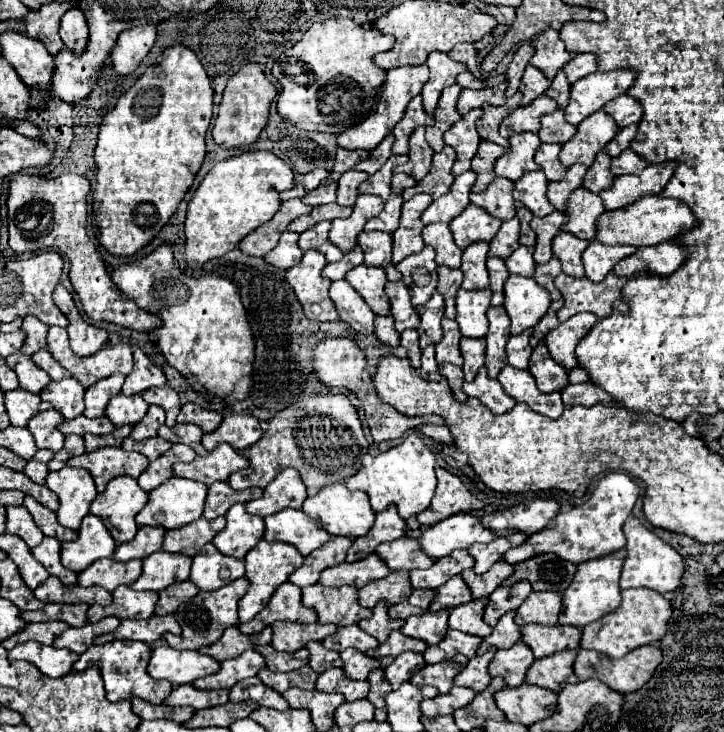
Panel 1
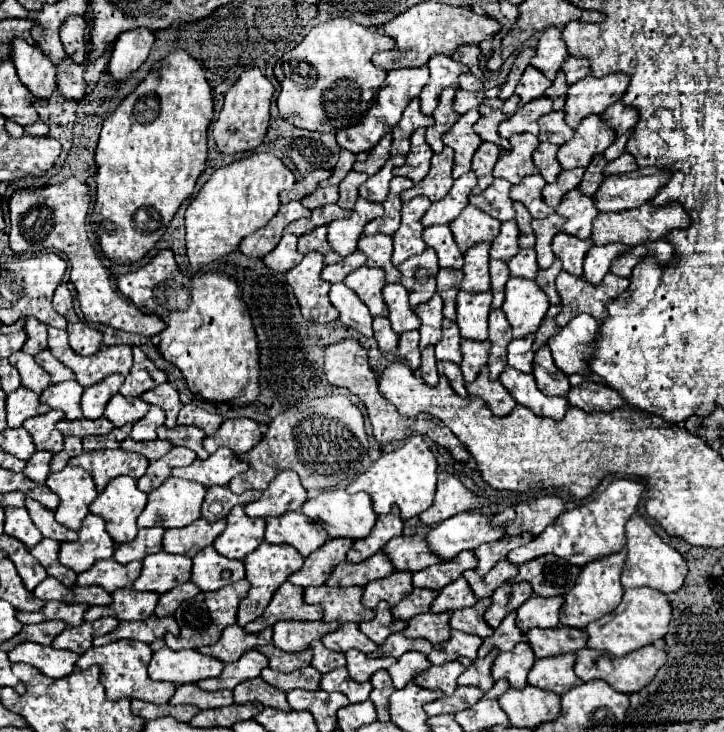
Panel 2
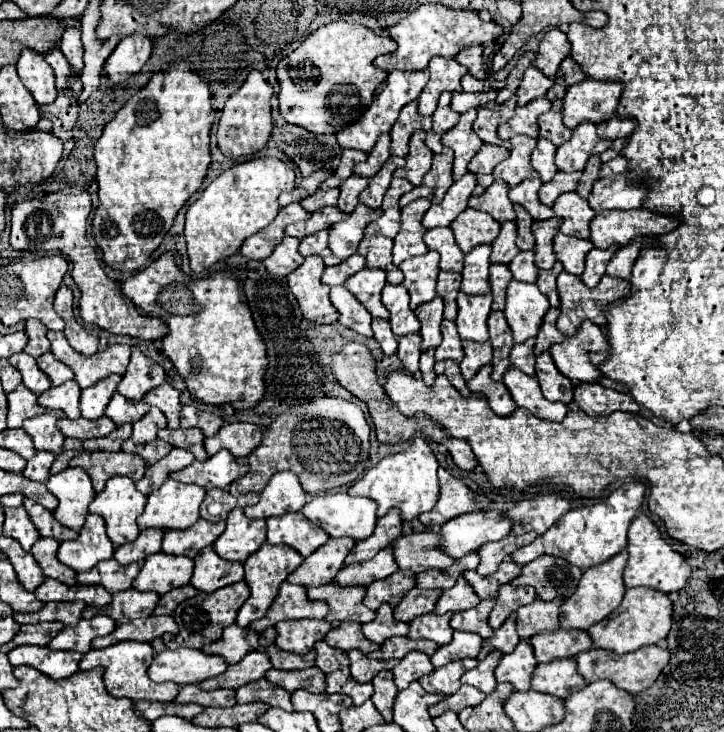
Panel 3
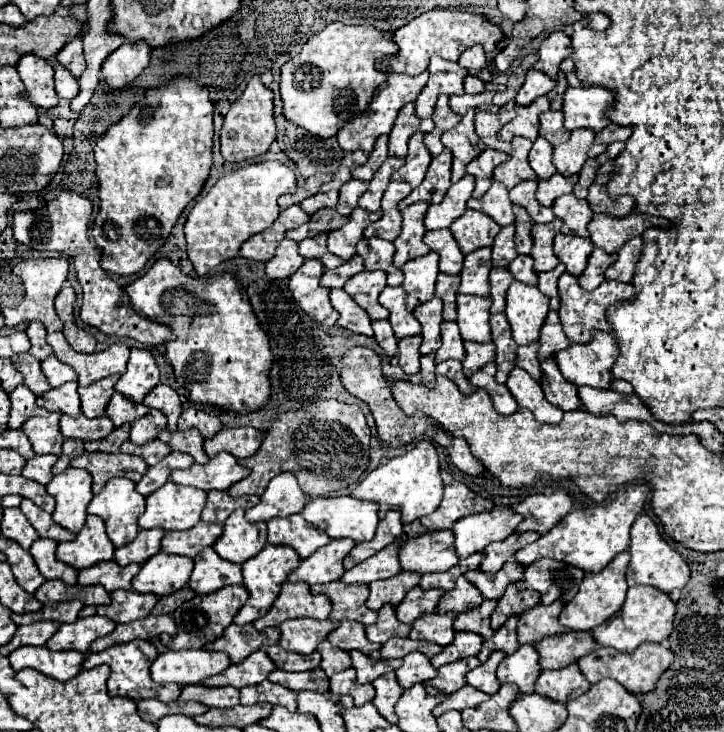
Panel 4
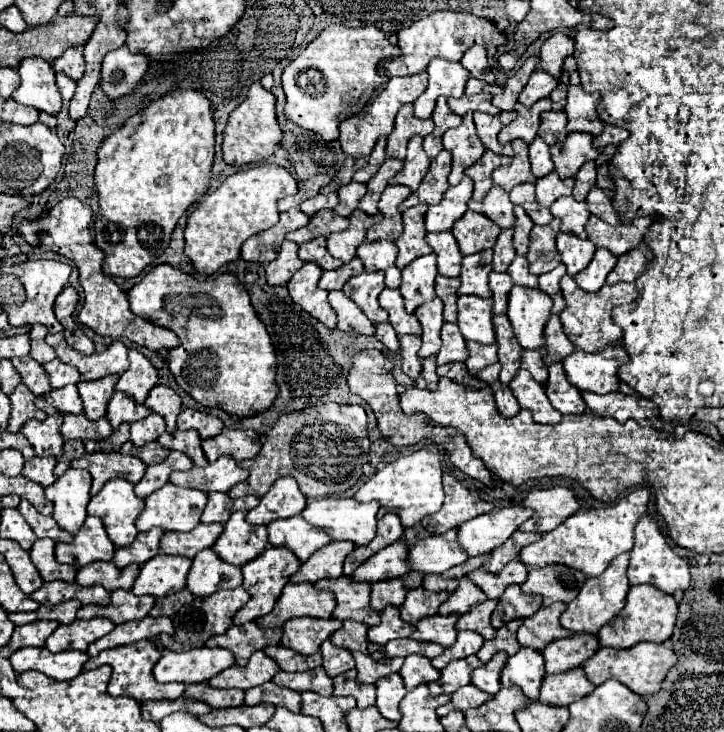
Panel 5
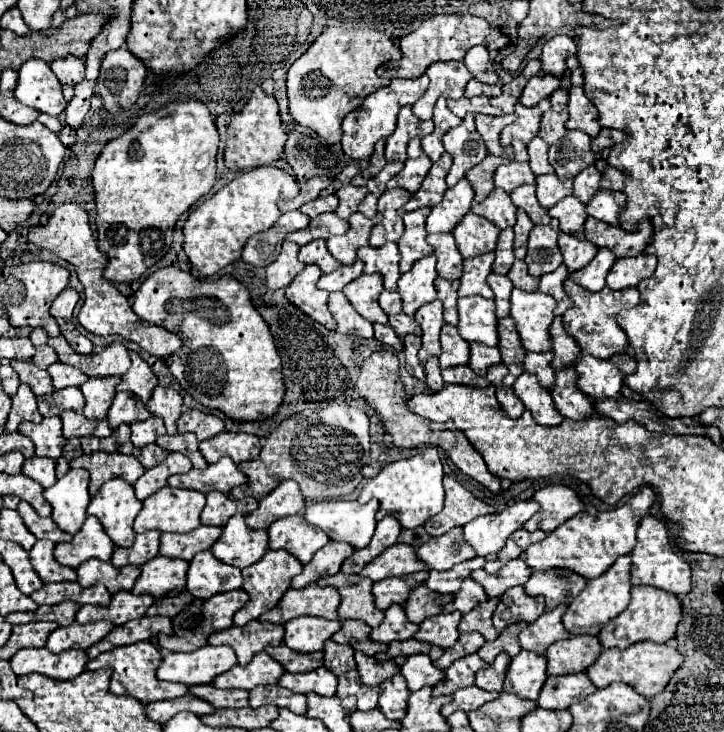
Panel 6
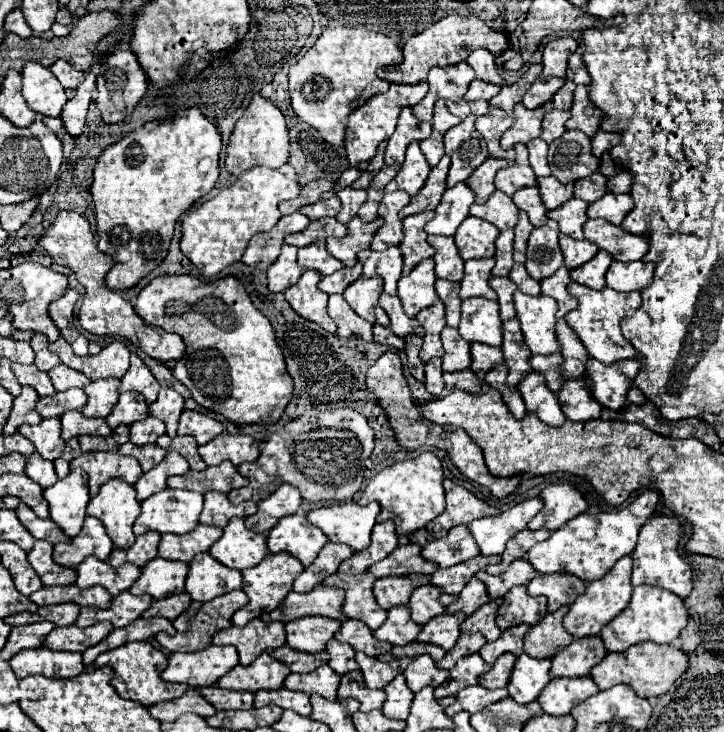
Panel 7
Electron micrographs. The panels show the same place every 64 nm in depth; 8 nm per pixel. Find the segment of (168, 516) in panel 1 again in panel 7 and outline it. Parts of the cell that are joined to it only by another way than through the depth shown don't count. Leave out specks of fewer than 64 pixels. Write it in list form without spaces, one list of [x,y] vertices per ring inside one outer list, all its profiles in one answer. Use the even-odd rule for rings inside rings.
[[[162,490],[142,502],[142,514],[134,524],[134,534],[140,536],[148,530],[160,534],[186,534],[198,526],[202,512],[202,496],[190,490]]]

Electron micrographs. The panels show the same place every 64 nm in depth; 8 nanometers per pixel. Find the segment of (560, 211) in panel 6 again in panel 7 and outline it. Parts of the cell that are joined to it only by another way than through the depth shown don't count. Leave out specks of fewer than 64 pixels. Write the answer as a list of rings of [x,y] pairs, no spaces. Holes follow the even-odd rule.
[[[572,198],[556,210],[548,210],[548,218],[556,220],[560,224],[562,234],[568,234],[574,240],[580,240],[580,238],[584,238],[582,236],[582,226],[588,220],[586,208],[588,208],[588,202]]]

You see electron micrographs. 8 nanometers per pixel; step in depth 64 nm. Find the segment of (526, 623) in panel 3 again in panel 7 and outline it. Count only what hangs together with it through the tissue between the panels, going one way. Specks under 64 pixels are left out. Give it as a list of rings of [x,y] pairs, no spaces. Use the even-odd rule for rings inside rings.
[[[562,606],[556,612],[544,616],[540,624],[532,626],[524,638],[524,652],[532,658],[552,658],[558,650],[566,648],[574,640],[562,626],[566,612],[568,606]]]

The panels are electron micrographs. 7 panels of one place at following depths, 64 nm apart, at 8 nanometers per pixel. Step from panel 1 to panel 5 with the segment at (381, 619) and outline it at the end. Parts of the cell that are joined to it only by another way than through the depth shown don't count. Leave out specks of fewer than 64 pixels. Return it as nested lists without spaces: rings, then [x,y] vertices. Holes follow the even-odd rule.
[[[388,606],[382,610],[382,622],[368,630],[368,638],[372,642],[384,646],[386,642],[390,642],[394,638],[408,638],[414,630],[416,630],[416,626],[404,622],[400,618],[400,610],[396,606]]]

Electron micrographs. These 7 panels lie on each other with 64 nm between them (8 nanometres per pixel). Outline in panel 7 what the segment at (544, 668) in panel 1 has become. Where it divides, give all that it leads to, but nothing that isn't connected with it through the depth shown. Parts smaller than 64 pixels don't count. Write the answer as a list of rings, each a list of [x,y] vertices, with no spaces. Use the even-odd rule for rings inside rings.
[[[552,678],[542,690],[538,702],[546,714],[564,716],[570,714],[576,704],[598,692],[600,690],[592,678]]]

